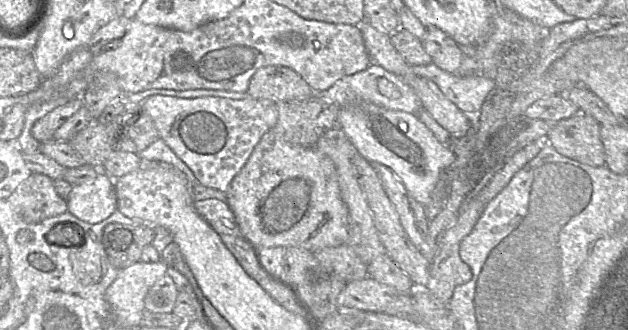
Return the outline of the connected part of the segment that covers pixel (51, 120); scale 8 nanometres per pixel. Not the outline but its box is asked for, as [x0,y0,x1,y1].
[31,98,83,143]

